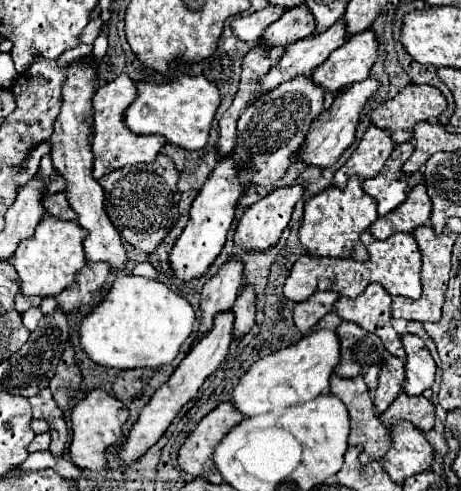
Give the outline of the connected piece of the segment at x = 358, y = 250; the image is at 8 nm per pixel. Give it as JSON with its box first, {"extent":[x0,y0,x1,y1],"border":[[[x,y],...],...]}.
{"extent":[298,177,378,261],"border":[[[350,177],[346,189],[328,187],[312,197],[304,207],[304,219],[298,231],[300,243],[308,249],[310,255],[318,257],[354,257],[360,261],[368,259],[366,245],[360,241],[360,235],[378,219],[376,201],[362,191],[362,181]]]}

